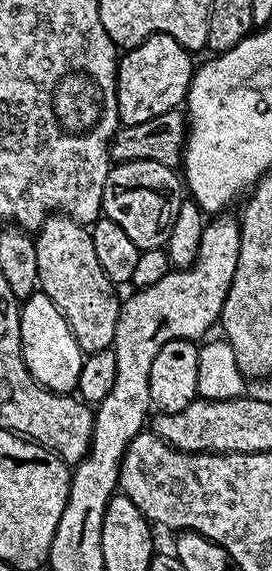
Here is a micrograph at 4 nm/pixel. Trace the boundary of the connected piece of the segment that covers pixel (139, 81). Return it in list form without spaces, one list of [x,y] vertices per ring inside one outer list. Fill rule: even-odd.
[[[152,35],[138,47],[130,47],[117,64],[117,117],[124,126],[139,125],[180,108],[189,92],[195,70],[194,56],[175,37]]]

